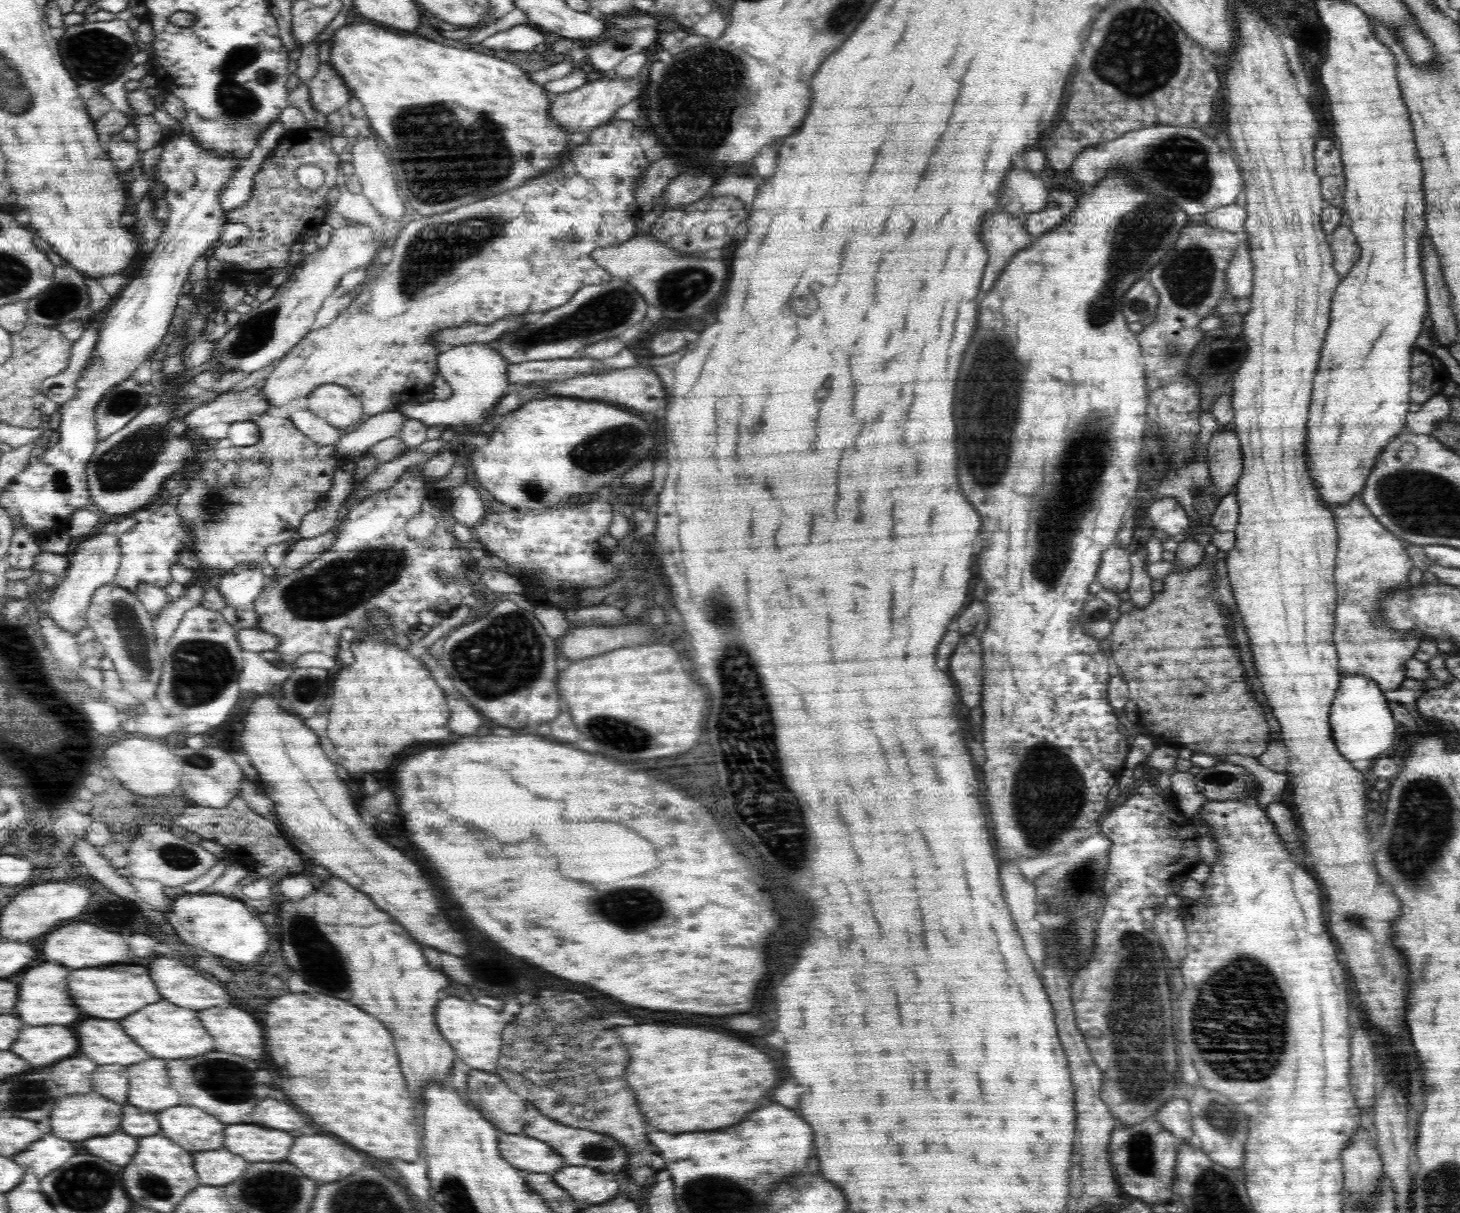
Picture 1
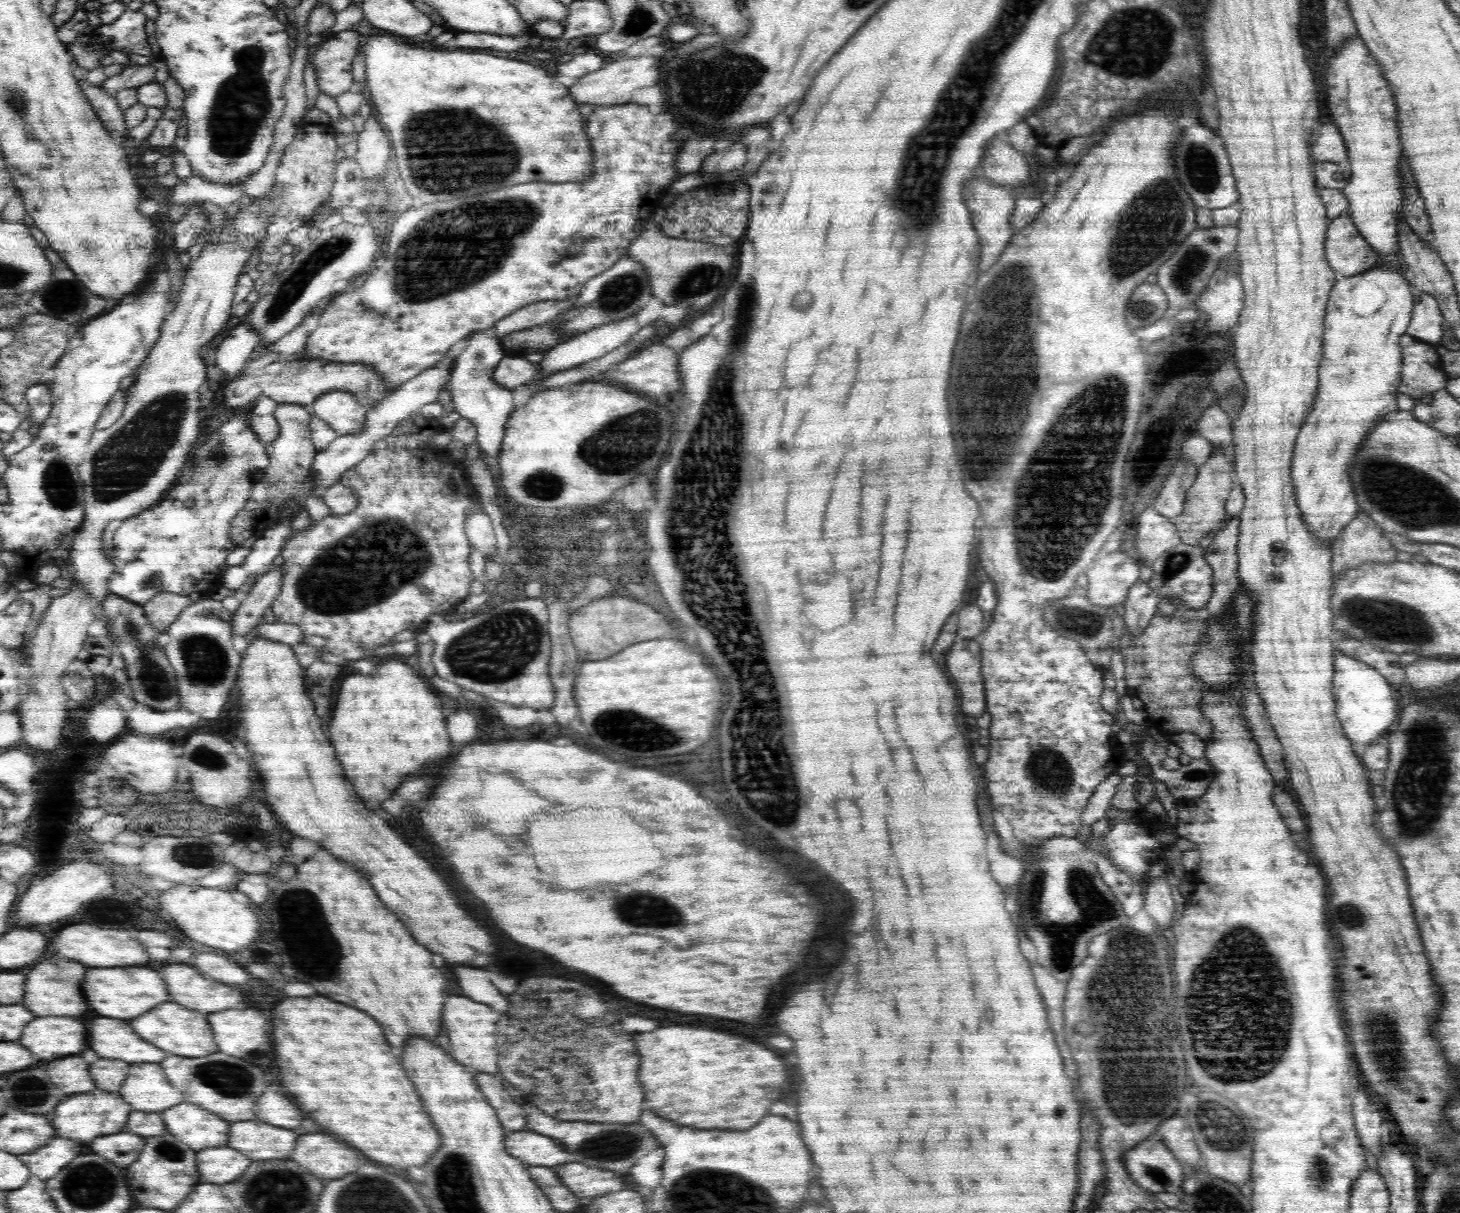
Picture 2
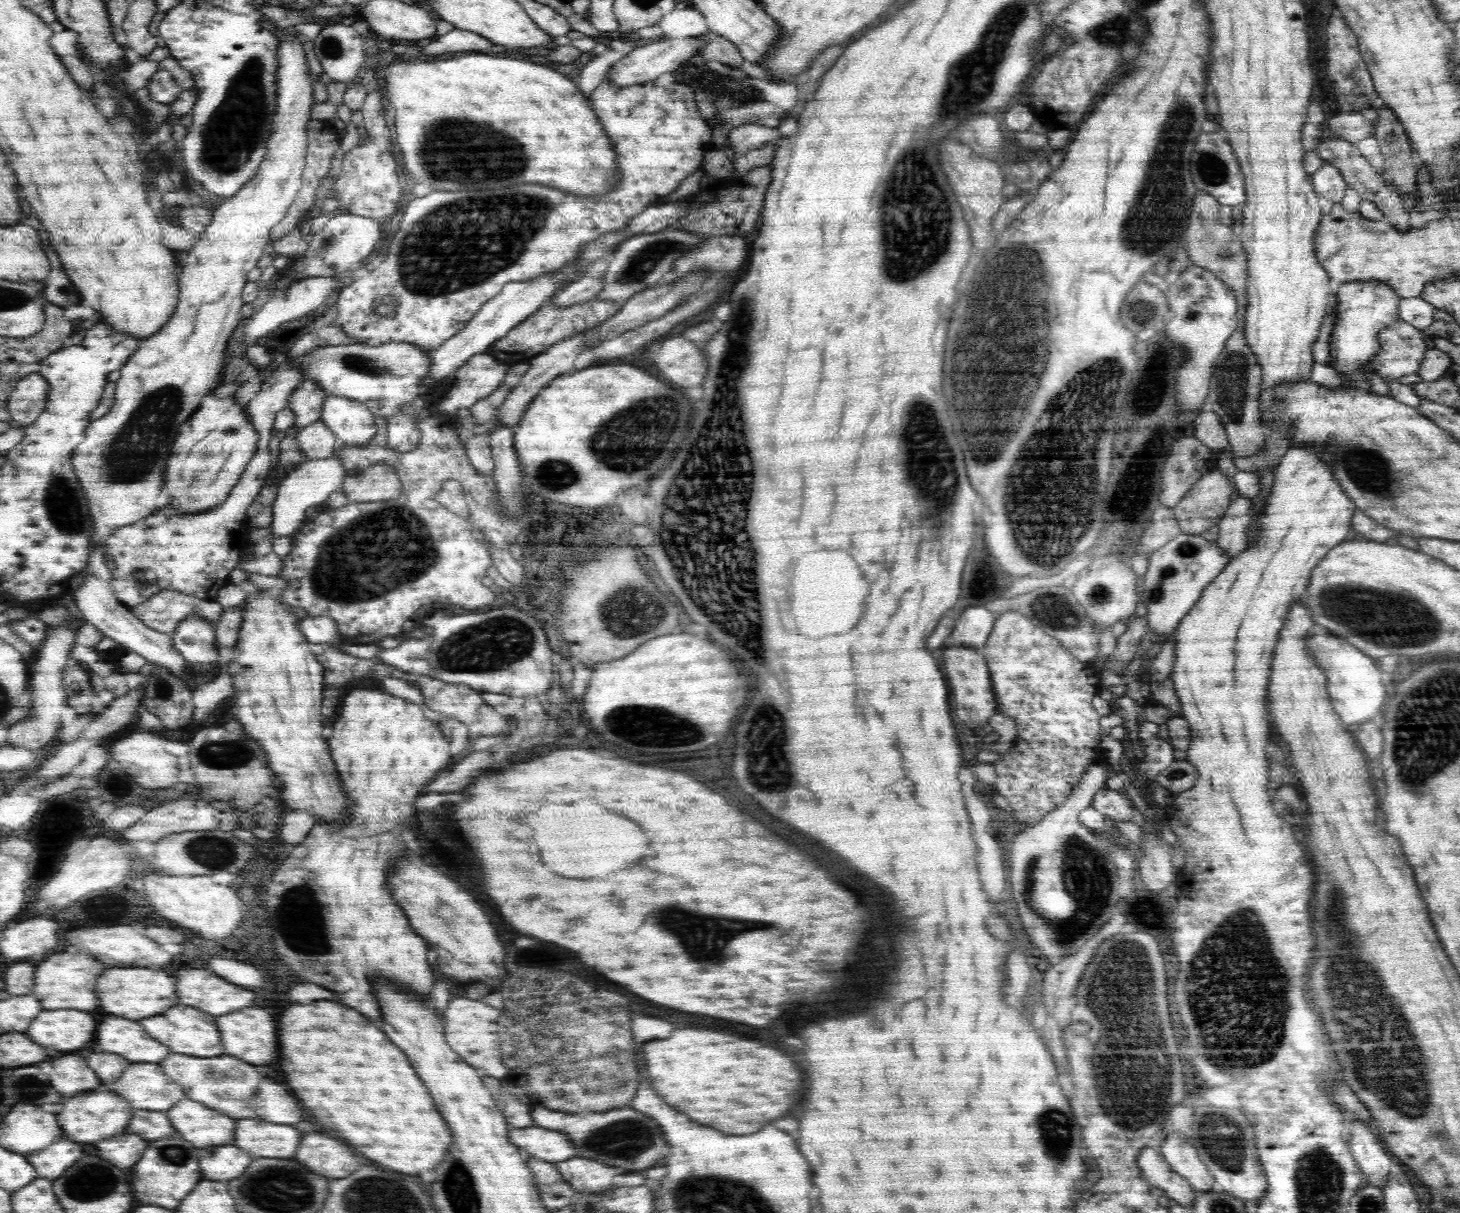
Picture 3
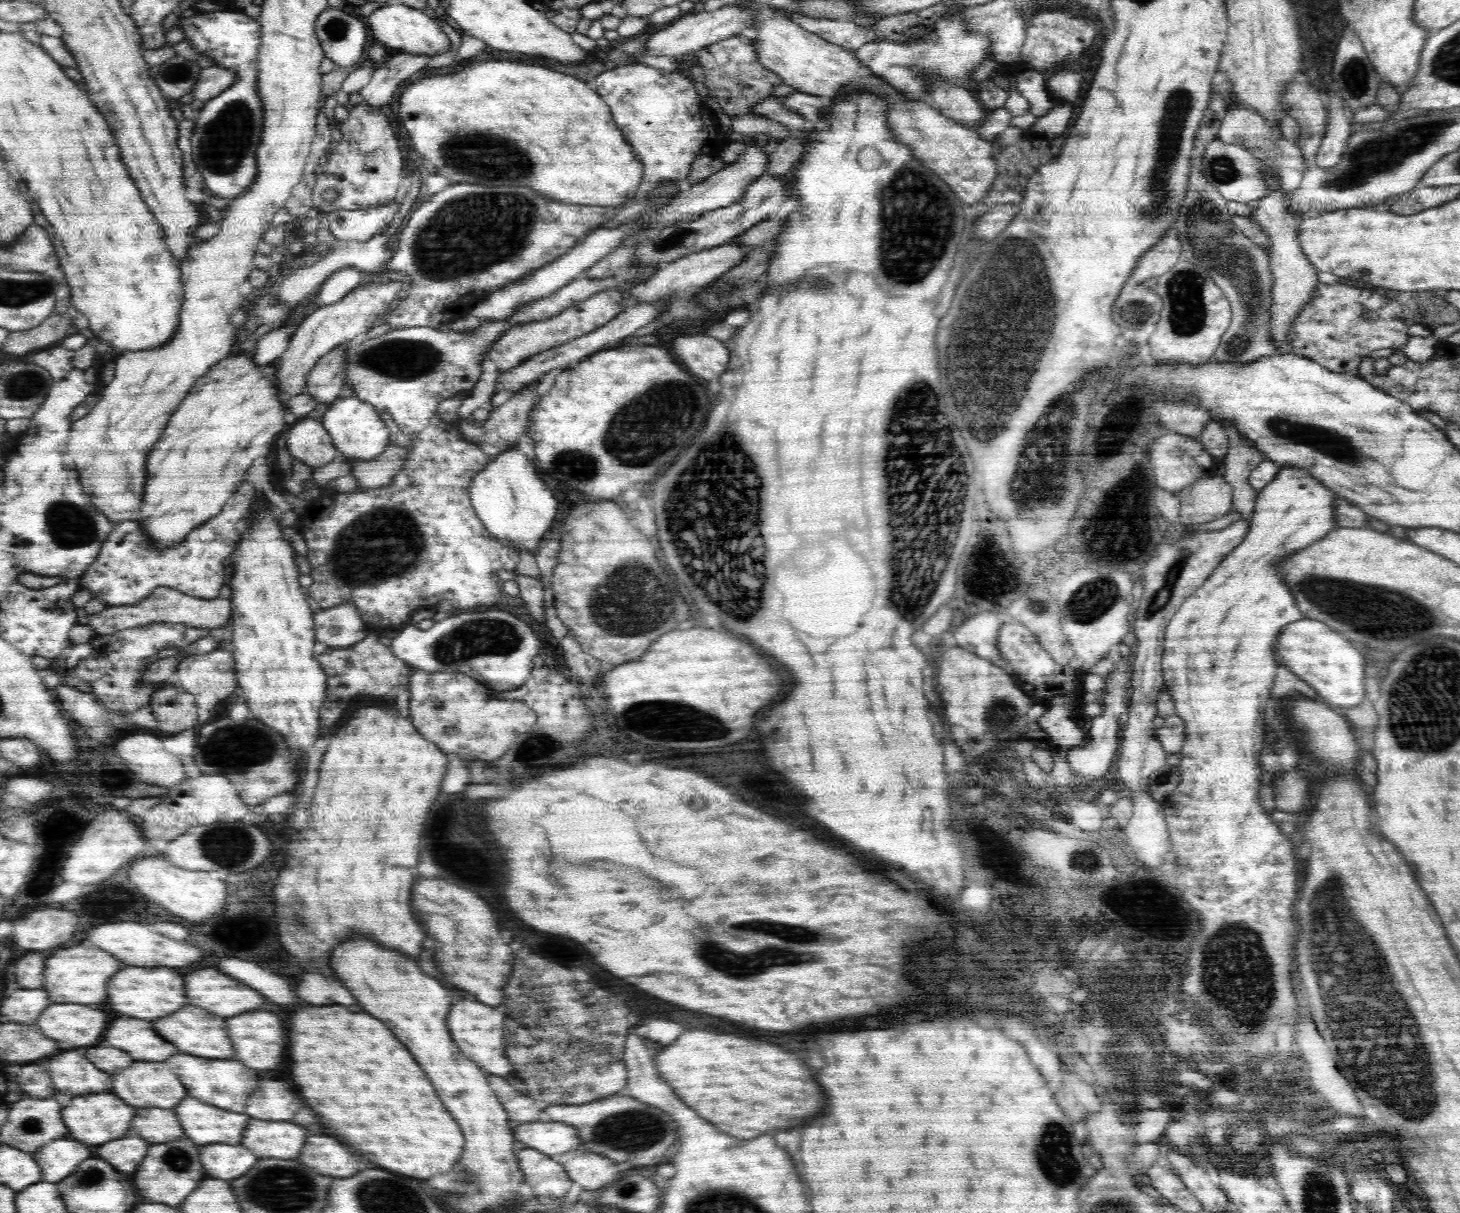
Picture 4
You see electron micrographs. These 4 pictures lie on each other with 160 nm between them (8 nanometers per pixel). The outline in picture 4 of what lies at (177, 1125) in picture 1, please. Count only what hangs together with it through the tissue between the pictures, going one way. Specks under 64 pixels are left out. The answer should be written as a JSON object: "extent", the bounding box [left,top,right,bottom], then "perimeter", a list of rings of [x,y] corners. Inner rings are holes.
{"extent":[176,1098,250,1144],"perimeter":[[[184,1098],[176,1108],[176,1116],[186,1132],[196,1144],[212,1142],[240,1142],[250,1116],[234,1114],[226,1110],[216,1110],[196,1098]]]}

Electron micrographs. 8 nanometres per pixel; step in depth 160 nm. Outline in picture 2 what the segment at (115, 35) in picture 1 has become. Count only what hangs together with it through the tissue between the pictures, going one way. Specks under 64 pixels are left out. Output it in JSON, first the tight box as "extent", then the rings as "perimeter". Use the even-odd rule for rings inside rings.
{"extent":[66,10,150,71],"perimeter":[[[140,10],[124,11],[114,22],[110,24],[102,23],[94,32],[80,34],[66,46],[73,60],[78,65],[88,71],[97,69],[99,65],[104,65],[110,61],[110,50],[114,49],[127,54],[140,54],[140,56],[150,56],[150,42],[144,33],[144,25],[148,18]]]}

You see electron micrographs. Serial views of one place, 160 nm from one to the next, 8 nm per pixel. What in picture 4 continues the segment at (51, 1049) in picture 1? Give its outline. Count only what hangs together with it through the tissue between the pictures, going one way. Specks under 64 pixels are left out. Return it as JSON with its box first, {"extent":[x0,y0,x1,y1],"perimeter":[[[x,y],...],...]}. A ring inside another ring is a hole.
{"extent":[36,1004,110,1046],"perimeter":[[[52,1004],[36,1020],[44,1036],[52,1040],[66,1040],[68,1046],[90,1046],[96,1044],[110,1018],[102,1010],[78,1004]]]}

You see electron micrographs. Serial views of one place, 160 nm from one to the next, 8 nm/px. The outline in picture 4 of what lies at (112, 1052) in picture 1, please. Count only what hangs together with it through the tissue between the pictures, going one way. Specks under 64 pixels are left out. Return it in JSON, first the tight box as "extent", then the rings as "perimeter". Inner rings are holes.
{"extent":[104,1018,176,1060],"perimeter":[[[118,1018],[110,1024],[104,1034],[106,1042],[114,1048],[130,1052],[134,1060],[164,1060],[170,1054],[176,1054],[176,1046],[164,1042],[158,1036],[148,1020],[140,1018]]]}

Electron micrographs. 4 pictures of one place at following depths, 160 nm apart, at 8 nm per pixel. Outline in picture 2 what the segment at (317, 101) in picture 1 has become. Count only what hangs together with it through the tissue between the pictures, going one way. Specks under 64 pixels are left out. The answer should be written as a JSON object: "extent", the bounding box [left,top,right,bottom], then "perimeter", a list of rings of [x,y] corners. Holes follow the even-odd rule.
{"extent":[313,29,362,96],"perimeter":[[[347,29],[336,33],[317,50],[313,60],[319,92],[334,96],[350,90],[352,61],[362,35]]]}

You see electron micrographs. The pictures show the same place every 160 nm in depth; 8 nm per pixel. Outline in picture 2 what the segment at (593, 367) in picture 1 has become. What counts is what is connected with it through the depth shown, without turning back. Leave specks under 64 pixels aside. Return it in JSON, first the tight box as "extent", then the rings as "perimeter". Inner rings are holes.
{"extent":[494,356,540,389],"perimeter":[[[523,356],[504,357],[494,370],[494,381],[498,385],[515,389],[520,384],[527,384],[537,378],[540,365],[526,360]]]}

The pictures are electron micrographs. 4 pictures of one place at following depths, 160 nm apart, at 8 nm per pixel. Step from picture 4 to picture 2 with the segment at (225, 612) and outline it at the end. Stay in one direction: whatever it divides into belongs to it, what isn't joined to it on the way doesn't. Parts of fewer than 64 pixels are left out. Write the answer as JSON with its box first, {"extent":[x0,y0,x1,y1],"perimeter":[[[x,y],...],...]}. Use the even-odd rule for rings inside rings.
{"extent":[143,592,192,635],"perimeter":[[[161,592],[155,594],[146,604],[143,604],[143,607],[152,626],[163,635],[164,630],[178,618],[184,608],[190,606],[190,603],[192,600],[187,595]]]}

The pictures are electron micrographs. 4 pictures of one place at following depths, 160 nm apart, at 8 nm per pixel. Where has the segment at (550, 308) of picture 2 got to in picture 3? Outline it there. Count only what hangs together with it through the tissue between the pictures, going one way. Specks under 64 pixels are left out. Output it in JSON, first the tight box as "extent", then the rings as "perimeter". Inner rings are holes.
{"extent":[548,275,603,306],"perimeter":[[[603,275],[597,277],[576,278],[566,284],[562,290],[555,292],[555,295],[548,301],[553,306],[572,306],[580,302],[586,302],[595,298],[603,289]]]}

